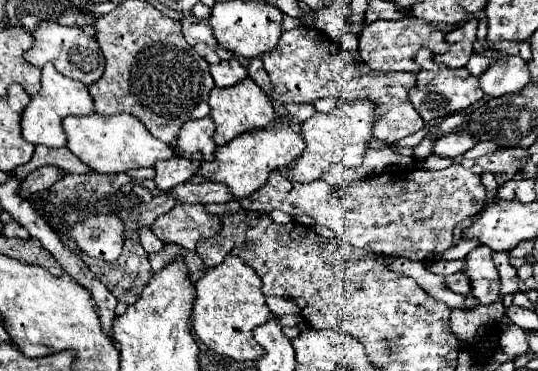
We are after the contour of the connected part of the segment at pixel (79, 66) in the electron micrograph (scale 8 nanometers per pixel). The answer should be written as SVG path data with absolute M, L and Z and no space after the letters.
M48 20L48 22L40 22L32 36L34 36L34 48L30 52L26 52L26 56L24 56L26 62L30 62L32 66L42 68L46 62L52 62L58 72L62 72L64 76L78 80L82 84L94 84L102 78L106 58L102 56L102 50L98 46L96 38L86 34L82 28L64 26L54 20Z

